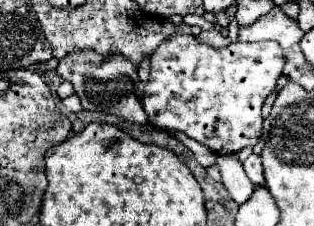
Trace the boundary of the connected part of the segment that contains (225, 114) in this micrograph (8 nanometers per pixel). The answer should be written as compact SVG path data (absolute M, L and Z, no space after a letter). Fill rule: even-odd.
M175 33L163 41L151 57L151 75L145 85L145 111L151 117L151 123L167 131L183 131L191 139L203 143L217 155L231 155L243 147L253 147L261 137L261 107L263 101L275 91L277 79L283 71L283 53L281 47L273 41L259 43L231 43L221 49L199 43L193 35Z

